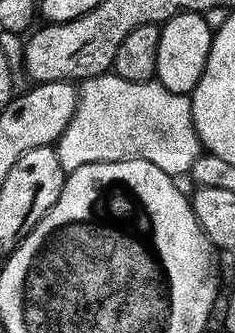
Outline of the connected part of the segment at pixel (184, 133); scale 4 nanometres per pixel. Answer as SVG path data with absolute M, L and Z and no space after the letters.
M113 73L85 79L78 88L77 109L56 144L66 172L86 164L141 158L181 177L202 153L189 96L173 94L155 80L130 82Z

